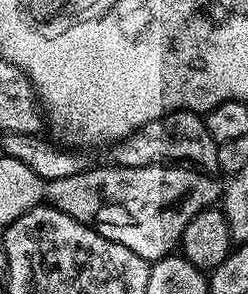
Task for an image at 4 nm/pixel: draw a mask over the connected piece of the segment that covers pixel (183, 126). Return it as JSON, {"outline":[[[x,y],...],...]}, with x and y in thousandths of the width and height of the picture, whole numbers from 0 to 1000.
{"outline":[[[710,374],[698,384],[677,384],[637,408],[613,408],[597,422],[581,422],[552,449],[528,452],[488,483],[472,483],[448,514],[456,551],[492,565],[605,565],[657,558],[665,548],[685,554],[762,554],[794,571],[855,582],[875,561],[875,483],[847,463],[847,446],[831,435],[819,395],[786,374]]]}

